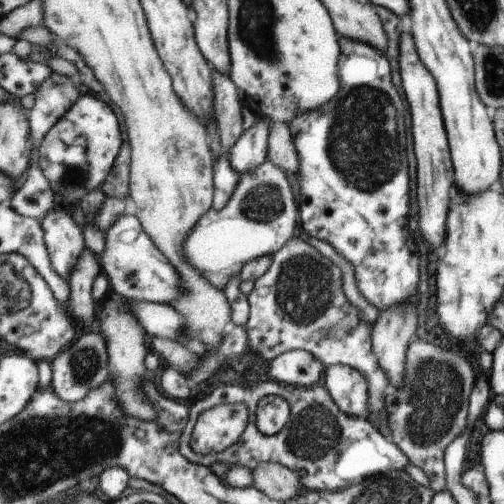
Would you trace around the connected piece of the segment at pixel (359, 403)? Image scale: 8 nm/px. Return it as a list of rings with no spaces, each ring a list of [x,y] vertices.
[[[331,365],[326,370],[325,383],[341,410],[361,419],[369,416],[367,380],[356,367]]]

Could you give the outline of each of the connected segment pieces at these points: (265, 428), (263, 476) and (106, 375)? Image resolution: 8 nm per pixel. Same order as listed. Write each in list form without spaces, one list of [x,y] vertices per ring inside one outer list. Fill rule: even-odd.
[[[279,395],[265,397],[257,409],[257,426],[263,434],[275,436],[287,426],[291,418],[291,404]]]
[[[261,462],[253,471],[253,480],[255,487],[271,500],[292,501],[304,491],[300,475],[276,462]]]
[[[89,332],[69,345],[52,363],[53,390],[65,402],[78,402],[110,378],[109,348],[103,334]]]

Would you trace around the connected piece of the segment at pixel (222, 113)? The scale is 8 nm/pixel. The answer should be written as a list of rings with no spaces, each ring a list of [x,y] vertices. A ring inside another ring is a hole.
[[[214,71],[215,114],[223,146],[231,150],[246,131],[243,128],[242,104],[239,100],[237,85],[229,74]]]

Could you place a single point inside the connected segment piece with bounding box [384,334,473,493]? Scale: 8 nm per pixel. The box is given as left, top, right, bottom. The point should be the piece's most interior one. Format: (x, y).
(430, 409)

